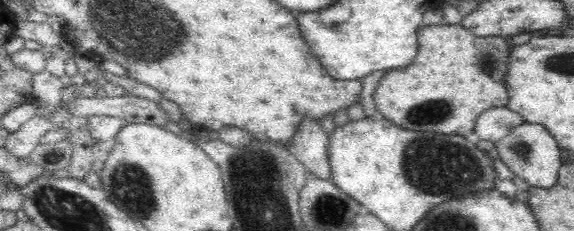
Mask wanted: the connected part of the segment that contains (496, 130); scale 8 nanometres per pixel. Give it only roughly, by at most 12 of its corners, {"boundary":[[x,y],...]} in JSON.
{"boundary":[[507,107],[490,108],[476,118],[474,142],[504,139],[522,116]]}

